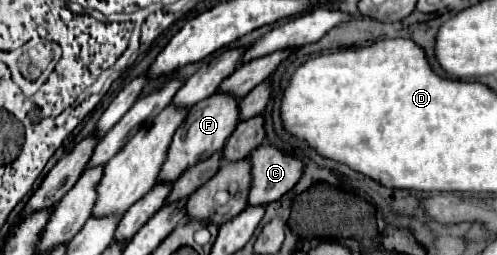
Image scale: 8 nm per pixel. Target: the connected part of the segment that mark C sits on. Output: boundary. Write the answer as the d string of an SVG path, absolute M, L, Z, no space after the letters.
M261 144L251 152L253 160L253 190L249 192L251 206L269 204L287 194L303 176L305 164L299 158L279 150L273 144Z

